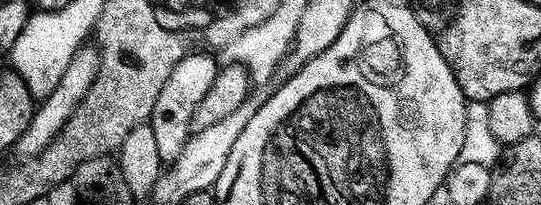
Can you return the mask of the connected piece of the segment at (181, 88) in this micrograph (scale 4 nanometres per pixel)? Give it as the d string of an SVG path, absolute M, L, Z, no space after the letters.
M191 53L176 64L172 73L168 73L168 81L164 81L164 89L160 89L160 97L156 97L156 105L148 120L154 130L163 164L172 164L180 157L180 151L192 134L192 113L196 113L196 105L200 105L204 93L212 89L212 81L216 81L219 70L219 63L213 54Z

